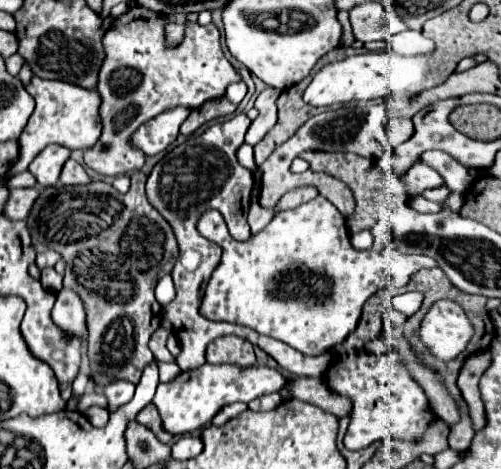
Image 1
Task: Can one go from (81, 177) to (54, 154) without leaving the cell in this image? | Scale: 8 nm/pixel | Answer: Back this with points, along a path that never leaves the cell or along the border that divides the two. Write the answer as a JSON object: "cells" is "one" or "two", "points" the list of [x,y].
{"cells":"two","points":[[60,184],[59,177],[62,168],[67,164],[67,161],[71,157]]}

